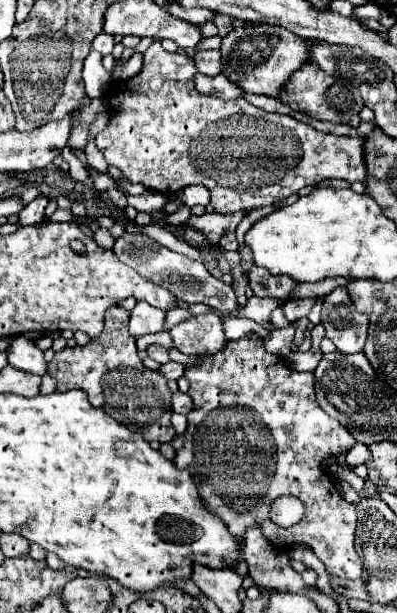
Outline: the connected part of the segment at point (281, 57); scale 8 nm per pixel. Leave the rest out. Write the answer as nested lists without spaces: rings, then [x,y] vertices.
[[[250,25],[230,31],[222,39],[222,75],[226,75],[236,87],[246,93],[276,97],[280,87],[286,83],[290,73],[300,69],[308,59],[308,45],[294,33],[282,27]]]

